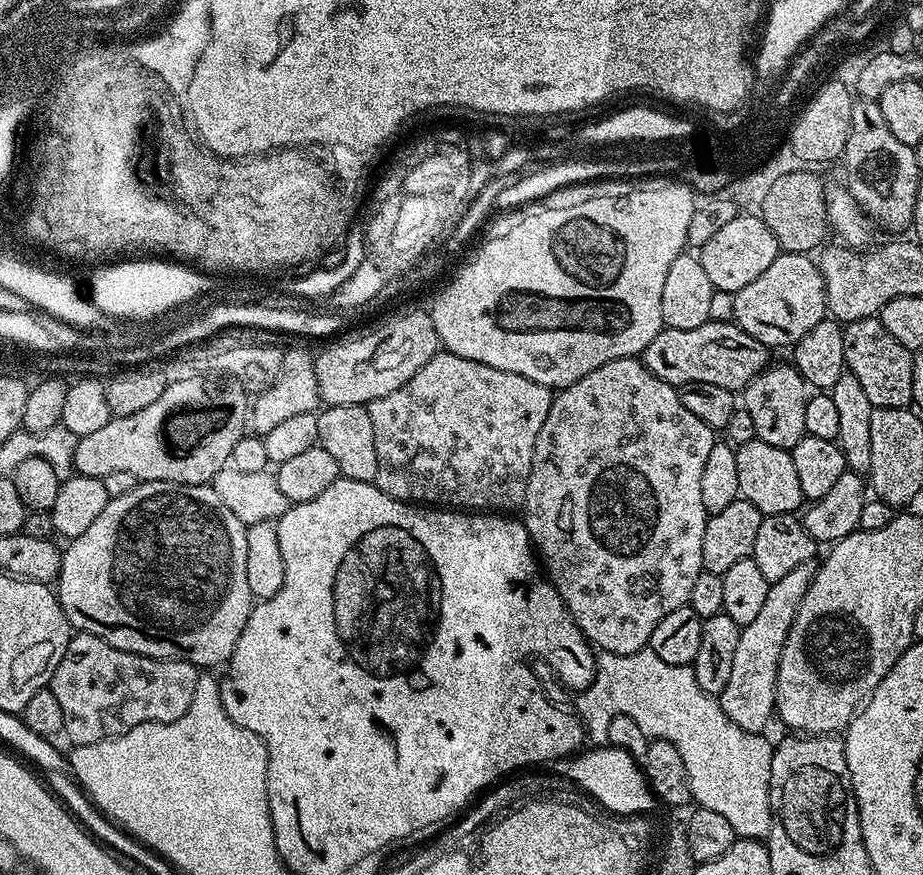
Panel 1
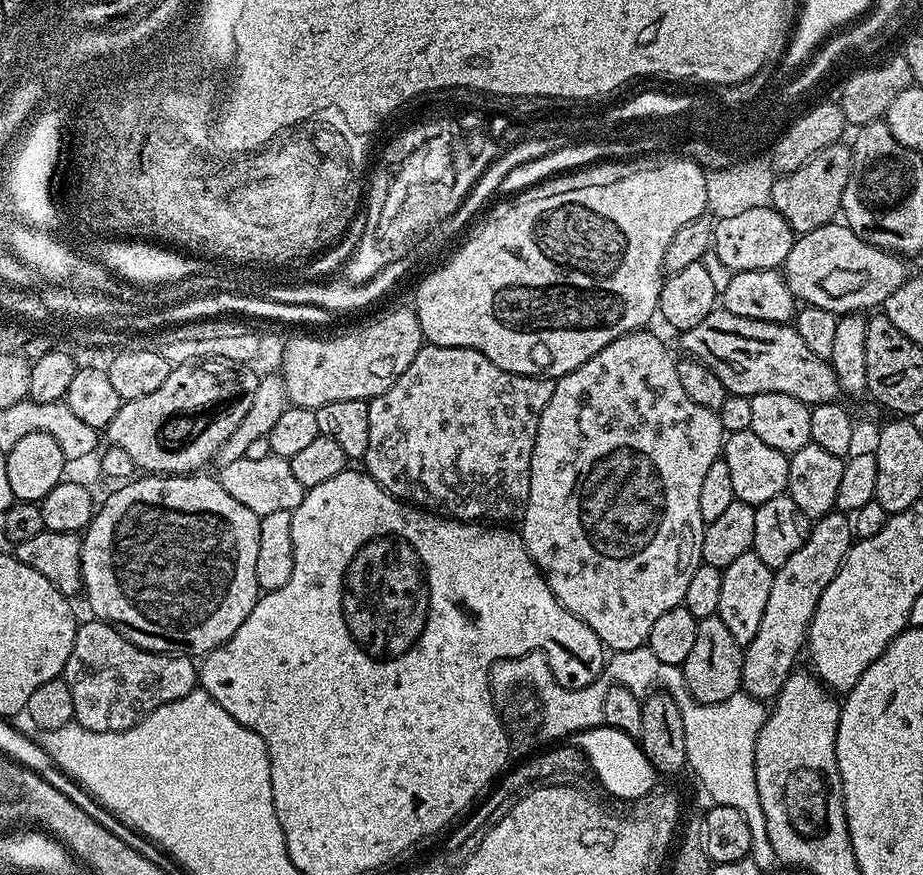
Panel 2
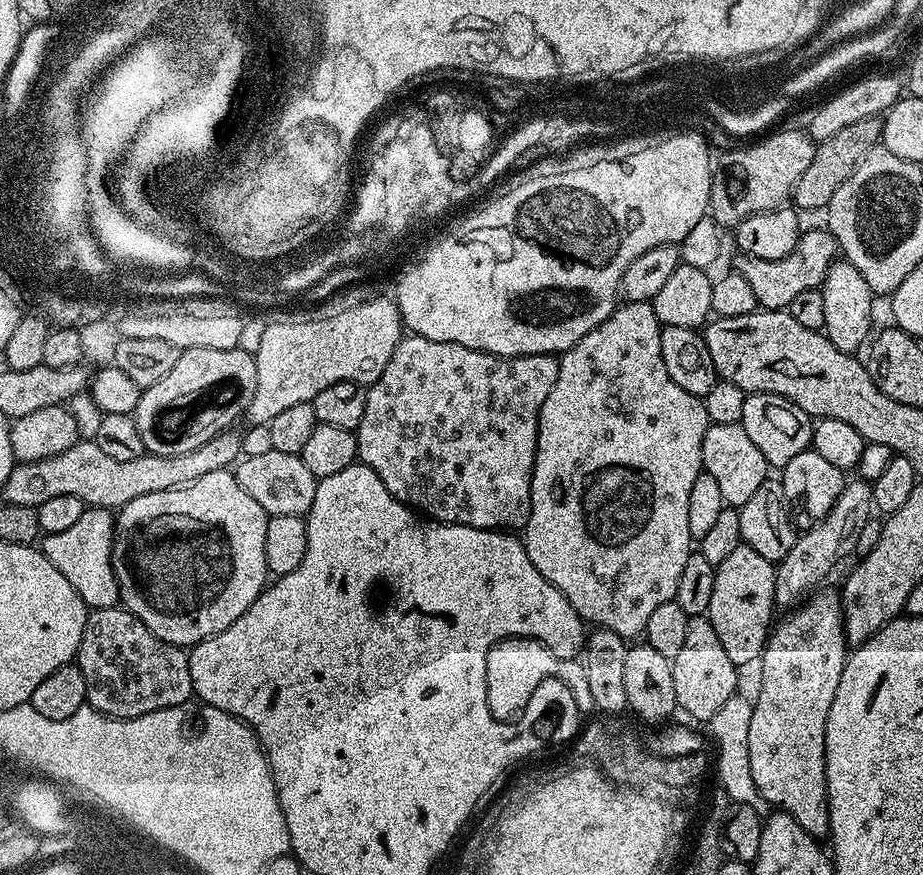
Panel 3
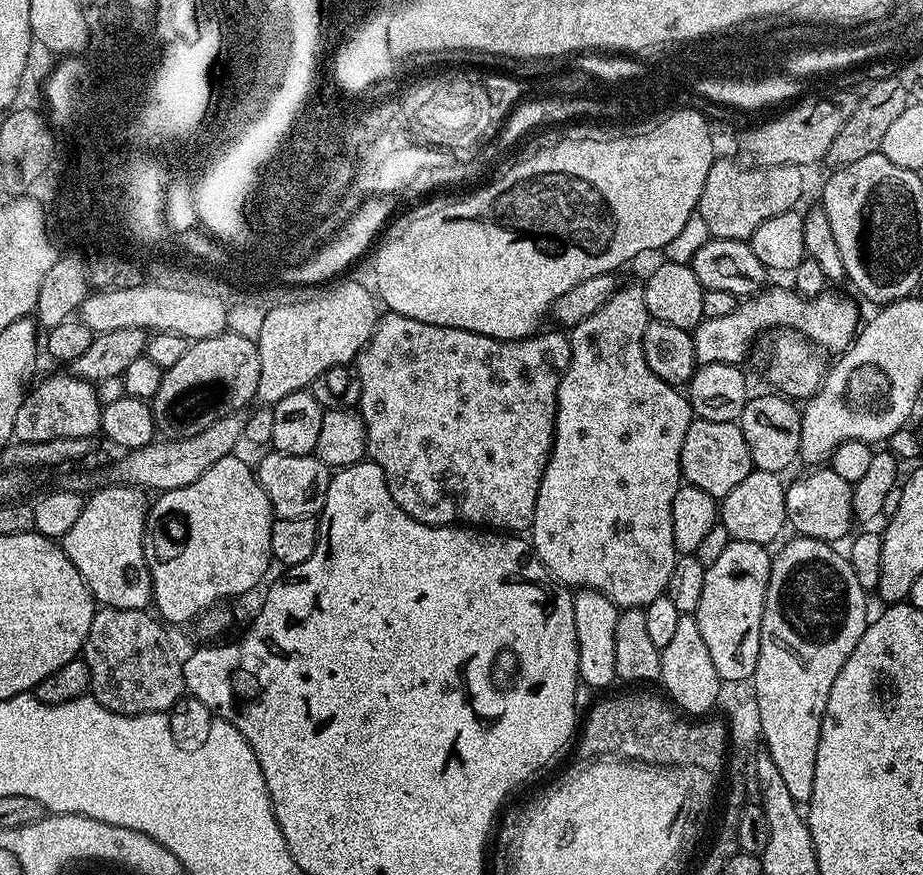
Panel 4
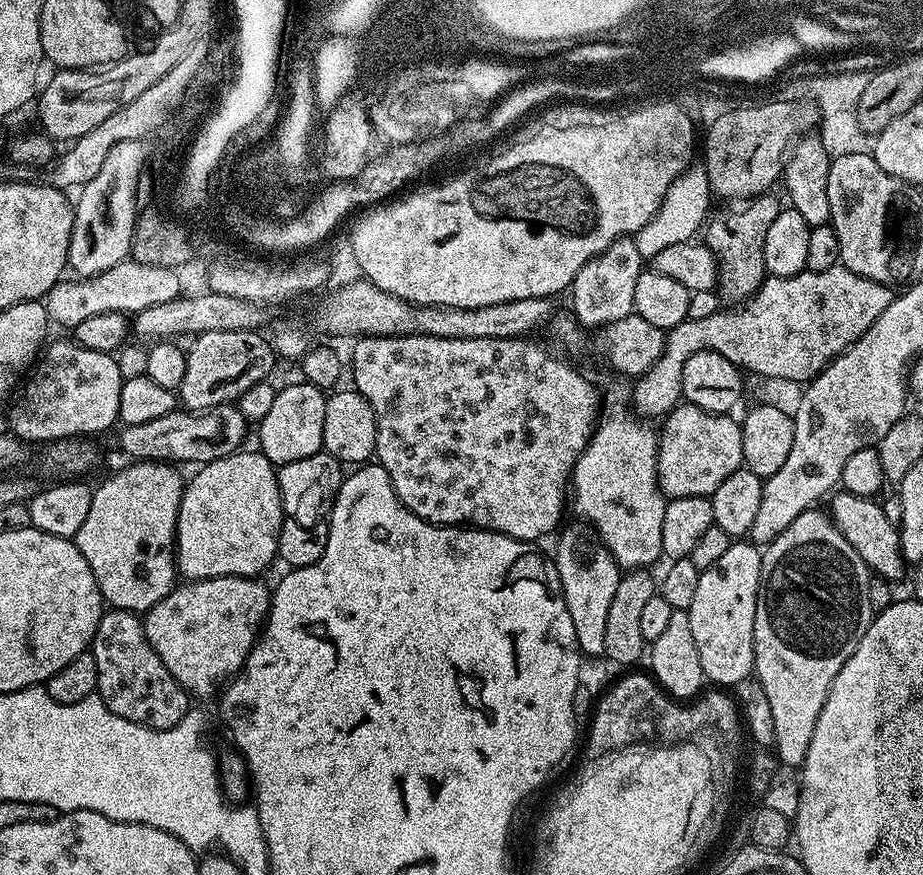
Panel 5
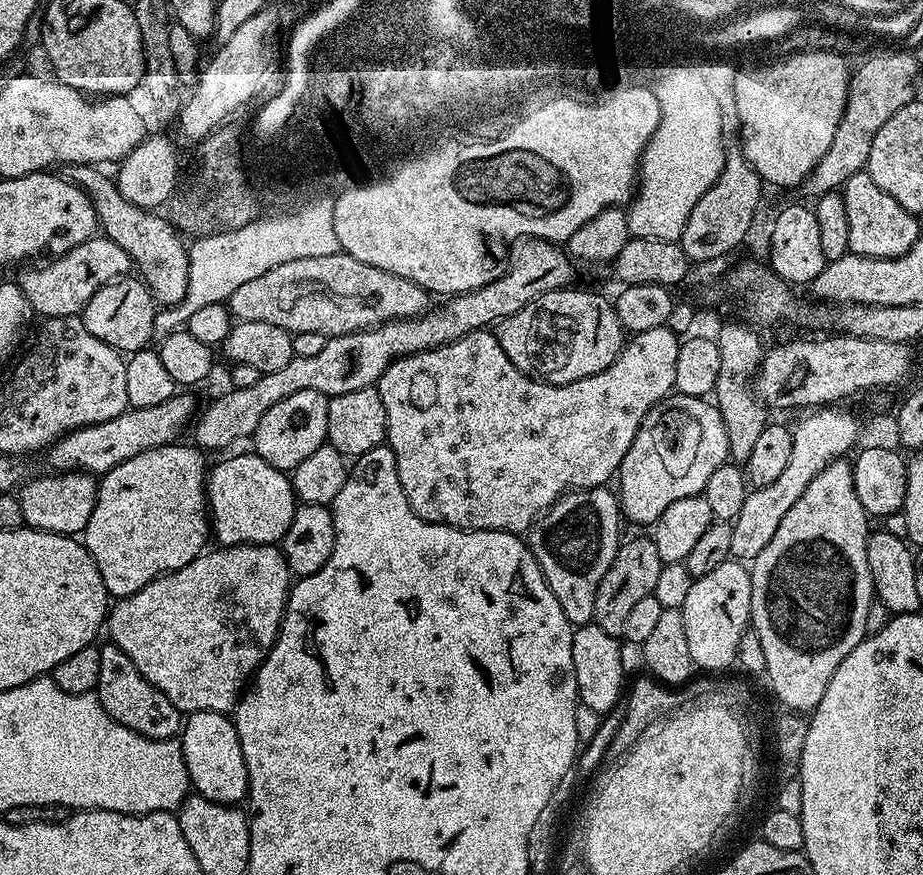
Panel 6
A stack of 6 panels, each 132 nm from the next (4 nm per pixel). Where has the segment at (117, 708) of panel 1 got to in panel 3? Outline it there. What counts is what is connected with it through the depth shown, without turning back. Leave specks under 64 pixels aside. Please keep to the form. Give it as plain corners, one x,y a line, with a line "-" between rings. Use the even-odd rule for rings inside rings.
123,606
89,611
75,663
82,670
82,678
86,678
87,707
116,720
133,720
154,710
178,708
194,696
188,652
150,634

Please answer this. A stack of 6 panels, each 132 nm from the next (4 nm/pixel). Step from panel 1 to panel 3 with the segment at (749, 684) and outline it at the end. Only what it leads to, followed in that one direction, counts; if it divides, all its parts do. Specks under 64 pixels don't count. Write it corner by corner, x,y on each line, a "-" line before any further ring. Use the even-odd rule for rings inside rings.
861,478
849,479
842,494
838,494
830,514
826,514
826,518
818,521
814,527
801,531
790,554
786,554
786,558
776,564
776,608
791,610
817,591
827,581
824,579
835,570
836,563
856,552
858,534
862,534
862,526
866,526
866,522
873,516
871,483

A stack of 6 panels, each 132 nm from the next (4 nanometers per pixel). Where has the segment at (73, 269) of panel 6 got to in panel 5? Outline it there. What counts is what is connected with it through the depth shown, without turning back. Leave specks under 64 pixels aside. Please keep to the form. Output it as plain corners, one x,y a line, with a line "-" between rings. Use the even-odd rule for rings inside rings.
127,258
118,266
97,276
71,278
72,280
61,279
60,283
54,285
47,296
43,297
42,303
53,325
61,324
68,330
74,330
78,322
86,322
86,318
94,318
94,314
110,314
111,312
135,314
155,304
177,299
182,289
176,275
173,269
142,265
134,259

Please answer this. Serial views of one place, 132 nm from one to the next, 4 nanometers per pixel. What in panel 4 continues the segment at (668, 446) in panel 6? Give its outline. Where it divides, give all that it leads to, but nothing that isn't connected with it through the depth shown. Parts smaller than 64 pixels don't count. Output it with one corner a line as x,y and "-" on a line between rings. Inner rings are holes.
693,419
690,430
686,430
686,442
682,442
680,455
680,475
687,483
706,490
706,494
723,498
753,470
750,446
746,446
739,423

